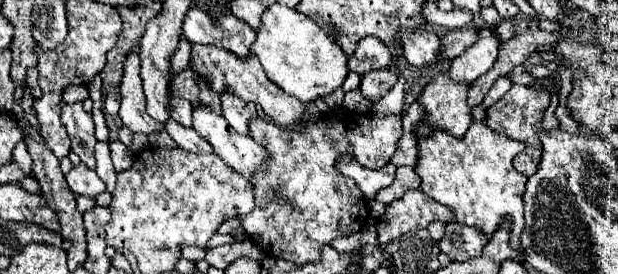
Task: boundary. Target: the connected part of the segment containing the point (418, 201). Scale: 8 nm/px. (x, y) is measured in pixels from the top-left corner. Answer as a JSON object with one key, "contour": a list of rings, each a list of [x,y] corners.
{"contour":[[[409,191],[403,199],[385,207],[385,213],[377,221],[377,241],[379,245],[391,243],[413,229],[425,229],[433,221],[447,225],[455,217],[449,207],[437,203],[423,191]]]}

